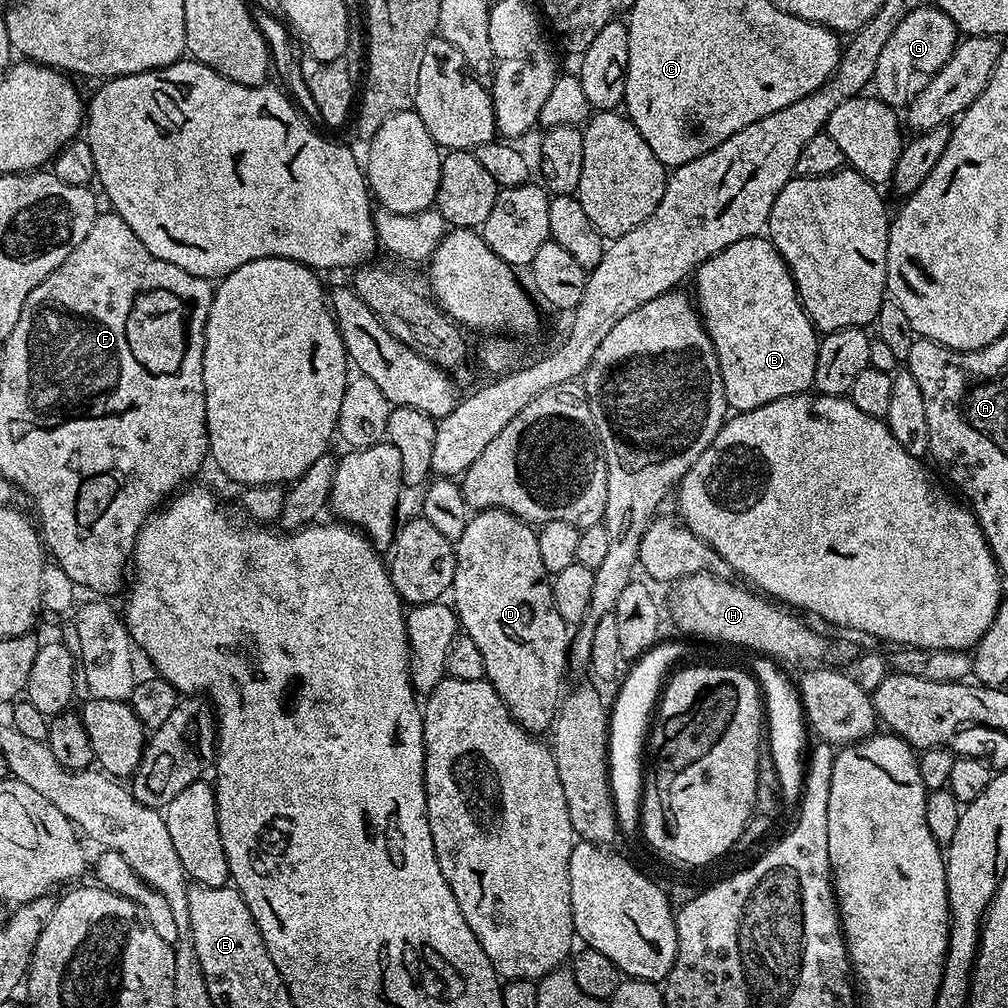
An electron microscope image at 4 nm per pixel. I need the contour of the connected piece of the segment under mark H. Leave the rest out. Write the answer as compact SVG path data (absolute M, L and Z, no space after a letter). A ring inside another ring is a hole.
M700 572L696 576L686 576L682 580L675 581L671 585L673 622L688 636L701 636L704 640L721 640L724 644L737 644L740 648L753 648L753 653L765 654L781 663L804 664L800 666L846 666L859 655L860 648L854 643L832 643L826 637L806 626L800 619L788 614L787 609L730 583L732 582L729 579L710 576L706 572Z

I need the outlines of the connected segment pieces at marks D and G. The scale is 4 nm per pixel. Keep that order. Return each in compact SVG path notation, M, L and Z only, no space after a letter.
M485 508L477 511L469 519L466 530L462 530L462 538L454 541L454 547L456 550L456 569L454 570L454 578L452 579L450 589L450 600L454 605L459 627L462 629L463 635L470 637L474 642L474 646L478 646L478 650L482 654L485 677L492 683L494 690L498 690L502 702L510 710L510 714L514 719L530 734L547 733L558 715L558 709L562 699L560 687L564 684L564 666L568 666L570 662L570 628L569 625L565 624L564 619L561 618L558 610L554 606L550 574L544 568L542 554L538 554L537 529L533 525L519 520L511 512L504 511L502 508Z
M921 4L902 20L901 25L890 34L875 71L873 87L877 99L895 108L903 107L928 84L929 78L942 68L953 56L960 41L956 23L935 5Z

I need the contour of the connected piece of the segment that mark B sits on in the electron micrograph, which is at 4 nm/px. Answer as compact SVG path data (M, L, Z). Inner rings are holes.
M767 235L742 238L742 242L726 246L726 250L700 264L694 273L695 280L694 303L718 354L726 402L733 413L749 412L778 398L799 396L813 387L821 337L802 306L788 263Z

